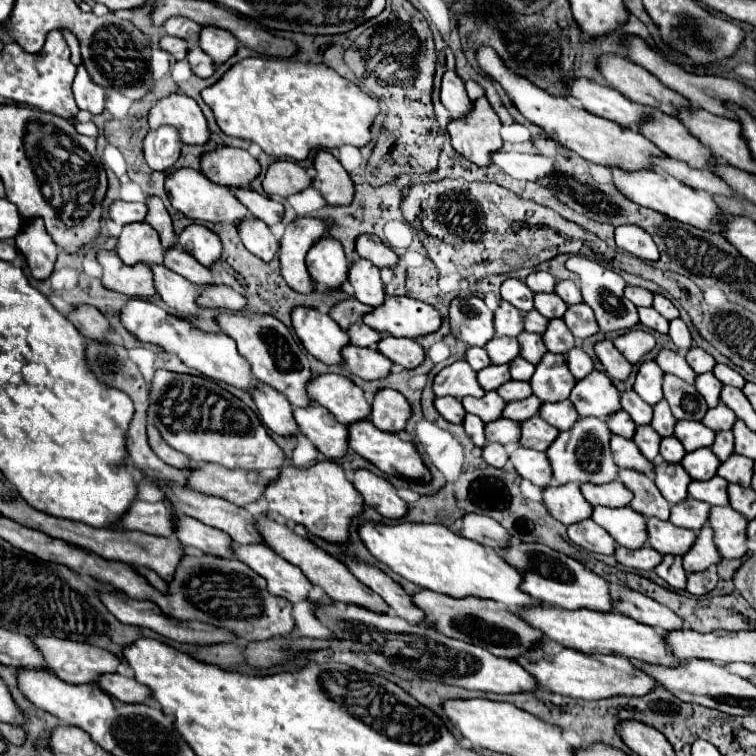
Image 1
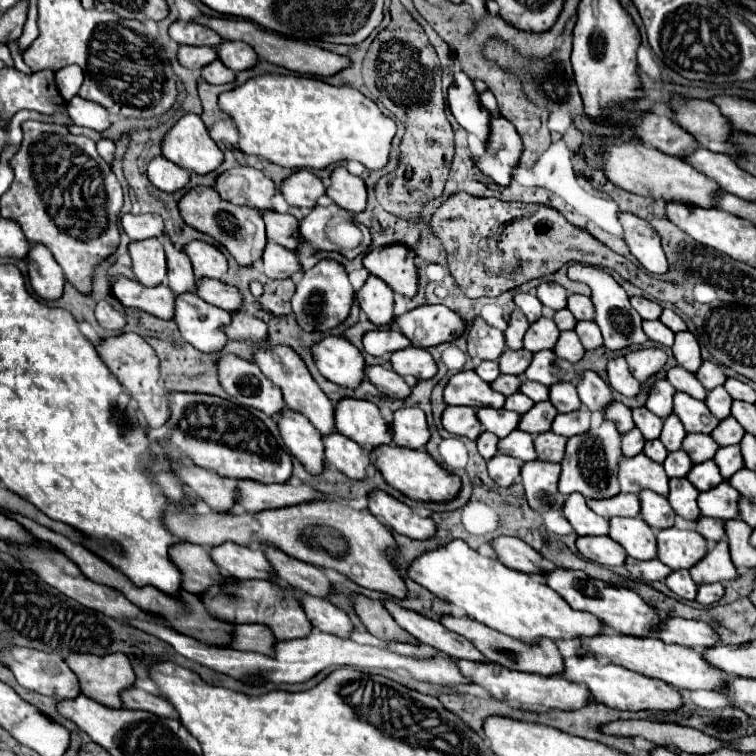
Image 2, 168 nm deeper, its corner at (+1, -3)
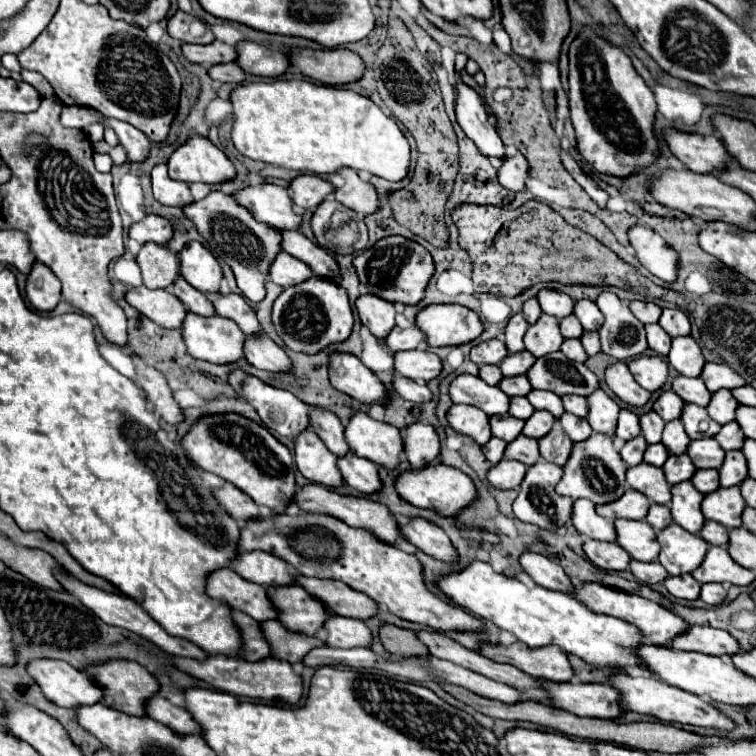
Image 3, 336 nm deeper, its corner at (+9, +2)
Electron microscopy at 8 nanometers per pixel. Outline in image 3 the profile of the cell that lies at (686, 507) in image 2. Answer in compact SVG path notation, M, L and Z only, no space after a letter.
M683 481L673 487L673 501L671 501L671 515L677 525L685 531L699 533L705 525L705 517L701 513L703 493L699 493L691 481Z

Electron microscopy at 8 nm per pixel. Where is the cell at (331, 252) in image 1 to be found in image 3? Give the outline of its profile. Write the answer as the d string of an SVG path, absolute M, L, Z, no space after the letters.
M309 279L285 289L273 303L273 325L285 347L297 353L315 355L333 343L343 343L353 329L353 311L347 291L329 279Z

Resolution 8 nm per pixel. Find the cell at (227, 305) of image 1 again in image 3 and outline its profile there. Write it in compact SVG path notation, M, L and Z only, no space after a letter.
M265 333L263 337L259 335L247 337L245 359L253 367L269 371L269 373L293 373L293 365L287 353L281 347L277 347Z

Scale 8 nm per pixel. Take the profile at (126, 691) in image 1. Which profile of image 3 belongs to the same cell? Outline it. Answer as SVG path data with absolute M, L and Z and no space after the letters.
M155 695L147 703L147 715L163 725L167 725L171 731L179 735L199 735L199 725L195 725L191 713L187 709L175 707L167 699Z

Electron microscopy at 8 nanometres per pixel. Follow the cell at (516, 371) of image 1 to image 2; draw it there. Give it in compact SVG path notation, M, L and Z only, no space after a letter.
M523 382L521 386L521 392L527 394L533 402L541 402L541 400L547 400L547 386L539 386L539 382Z

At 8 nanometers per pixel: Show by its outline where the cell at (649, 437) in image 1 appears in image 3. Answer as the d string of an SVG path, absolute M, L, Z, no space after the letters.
M663 443L649 445L647 451L645 451L645 461L649 465L655 465L655 467L663 467L663 463L667 461L667 457L669 457L669 453L667 453L667 449L665 449Z

